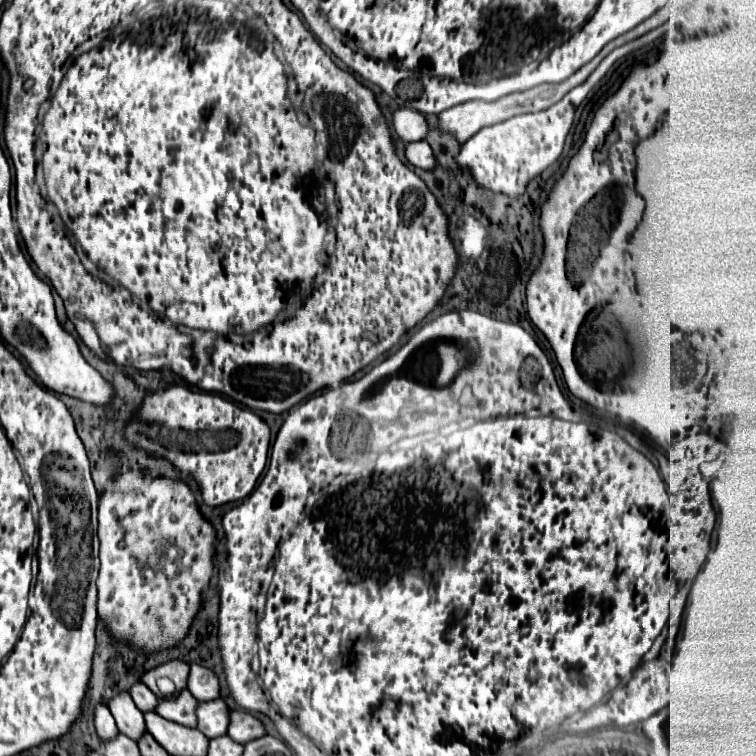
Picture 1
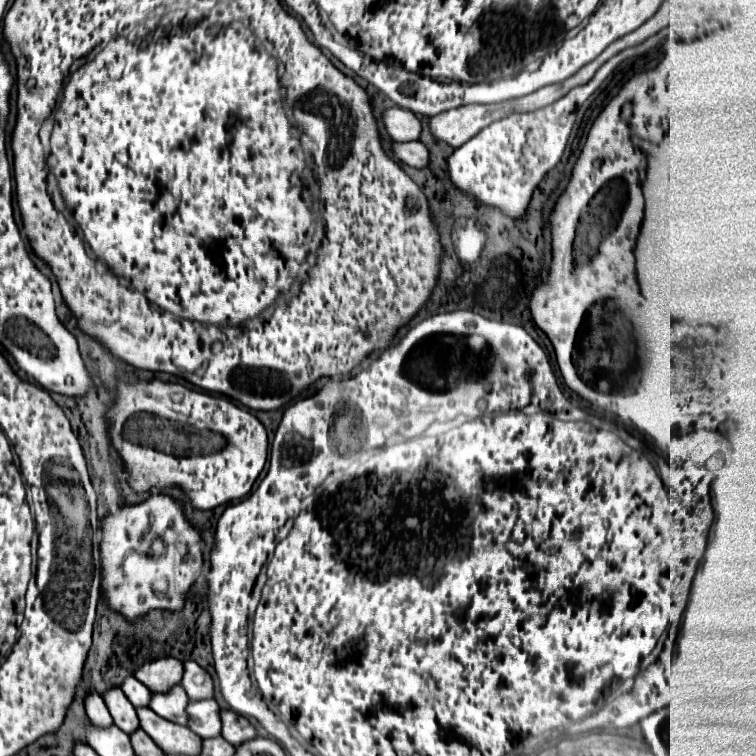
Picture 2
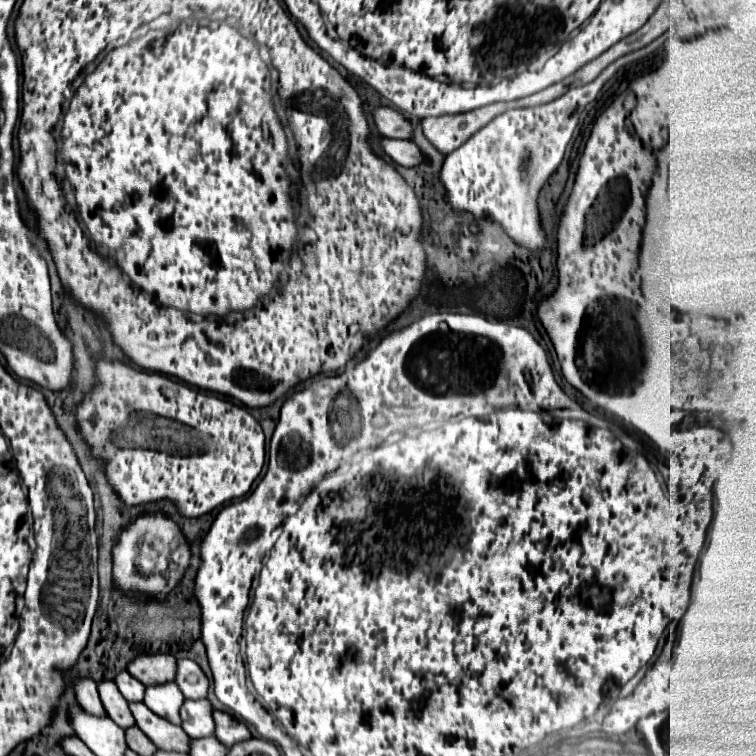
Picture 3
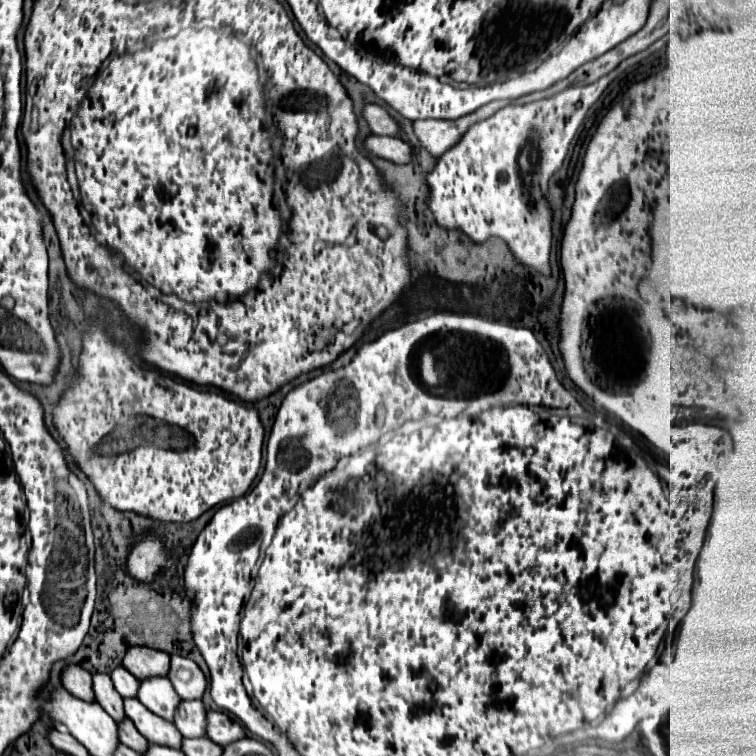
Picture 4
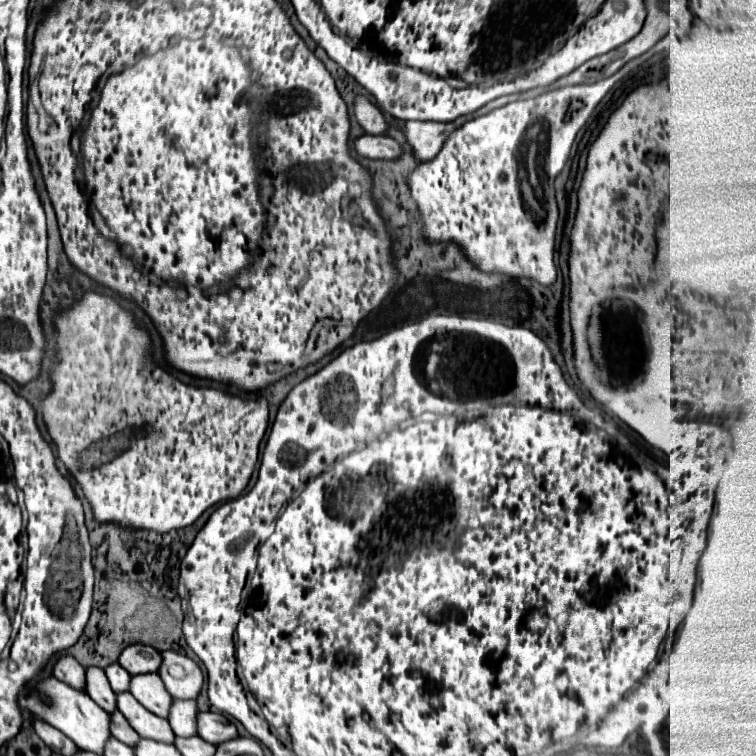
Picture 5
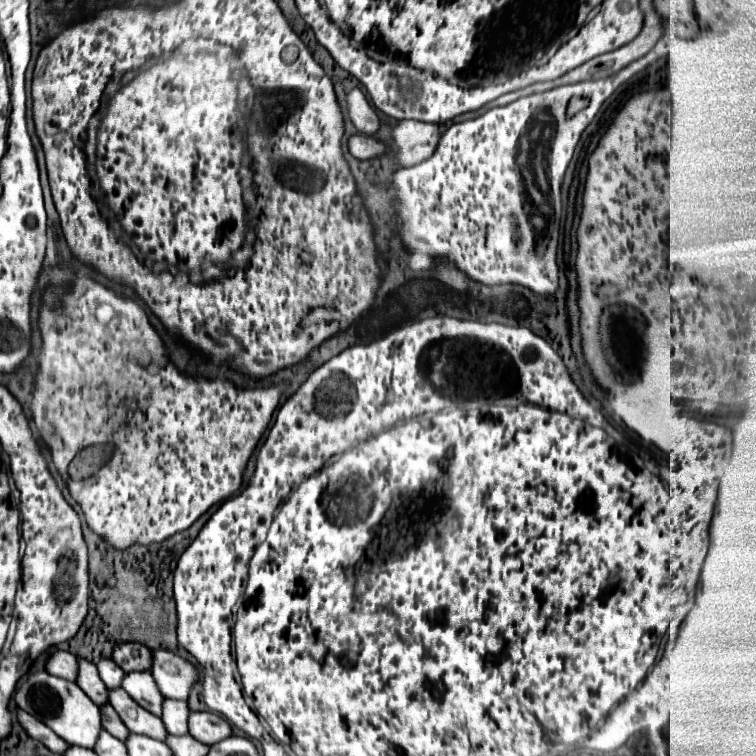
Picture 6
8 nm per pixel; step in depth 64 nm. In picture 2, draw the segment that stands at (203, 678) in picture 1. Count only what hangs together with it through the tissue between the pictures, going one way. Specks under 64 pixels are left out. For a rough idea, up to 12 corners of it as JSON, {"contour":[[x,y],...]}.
{"contour":[[192,660],[184,662],[184,686],[190,700],[212,698],[210,674]]}

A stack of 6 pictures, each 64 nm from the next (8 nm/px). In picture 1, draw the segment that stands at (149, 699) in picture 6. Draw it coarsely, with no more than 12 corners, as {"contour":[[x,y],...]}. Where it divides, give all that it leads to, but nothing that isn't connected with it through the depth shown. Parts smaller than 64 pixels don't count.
{"contour":[[184,688],[160,698],[156,714],[196,726],[198,700]]}

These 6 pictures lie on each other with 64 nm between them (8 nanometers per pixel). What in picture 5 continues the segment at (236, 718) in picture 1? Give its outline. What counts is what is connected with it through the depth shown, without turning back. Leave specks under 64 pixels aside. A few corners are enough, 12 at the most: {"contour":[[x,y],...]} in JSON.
{"contour":[[200,712],[196,734],[210,744],[238,736],[218,712]]}

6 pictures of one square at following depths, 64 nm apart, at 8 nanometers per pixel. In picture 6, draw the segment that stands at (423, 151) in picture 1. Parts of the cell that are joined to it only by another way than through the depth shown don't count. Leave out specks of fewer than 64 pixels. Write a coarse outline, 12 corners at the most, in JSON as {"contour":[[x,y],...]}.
{"contour":[[354,134],[348,150],[354,158],[368,160],[386,148],[372,136]]}

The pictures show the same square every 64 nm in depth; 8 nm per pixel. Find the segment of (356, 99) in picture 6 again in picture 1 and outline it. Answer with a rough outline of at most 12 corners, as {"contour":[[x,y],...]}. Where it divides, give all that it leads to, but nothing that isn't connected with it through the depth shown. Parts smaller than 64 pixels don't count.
{"contour":[[410,108],[392,112],[392,130],[404,142],[424,140],[428,124]]}

